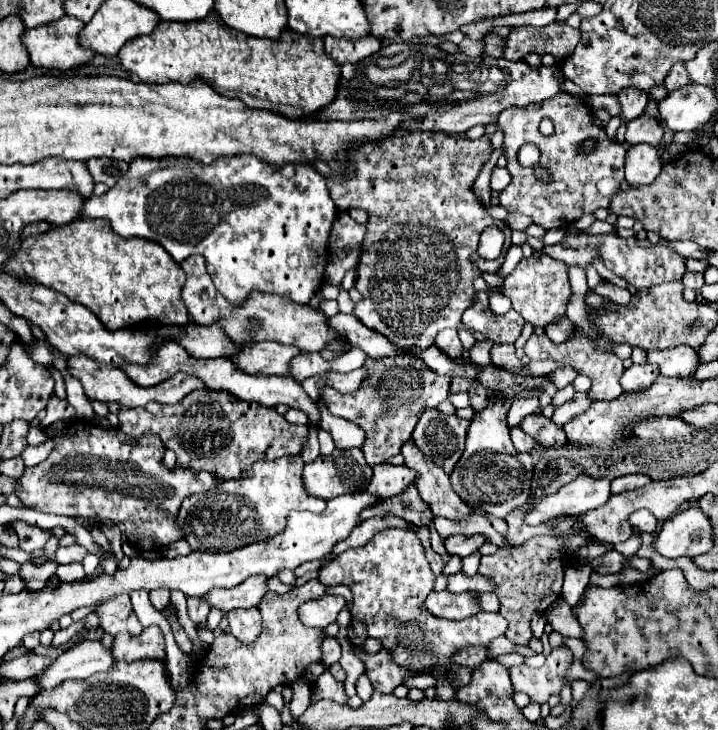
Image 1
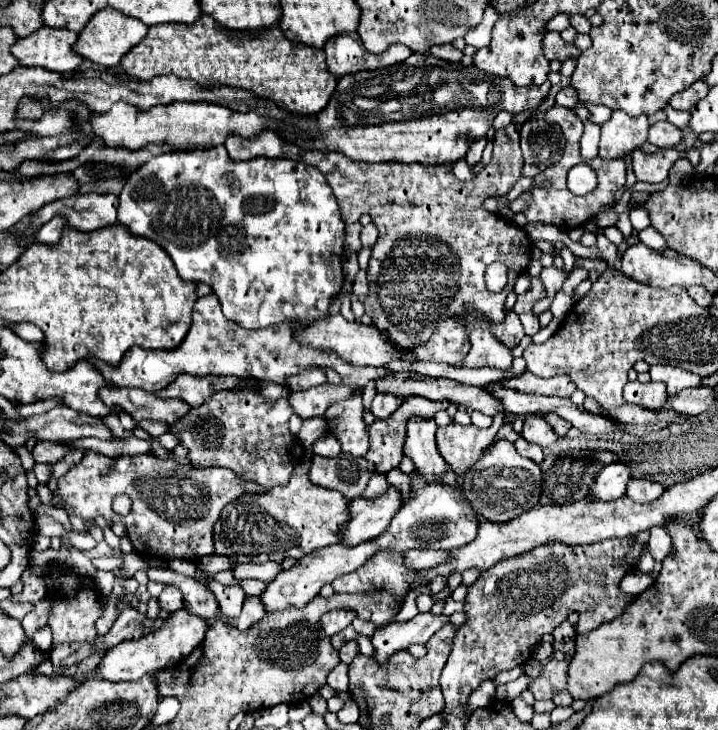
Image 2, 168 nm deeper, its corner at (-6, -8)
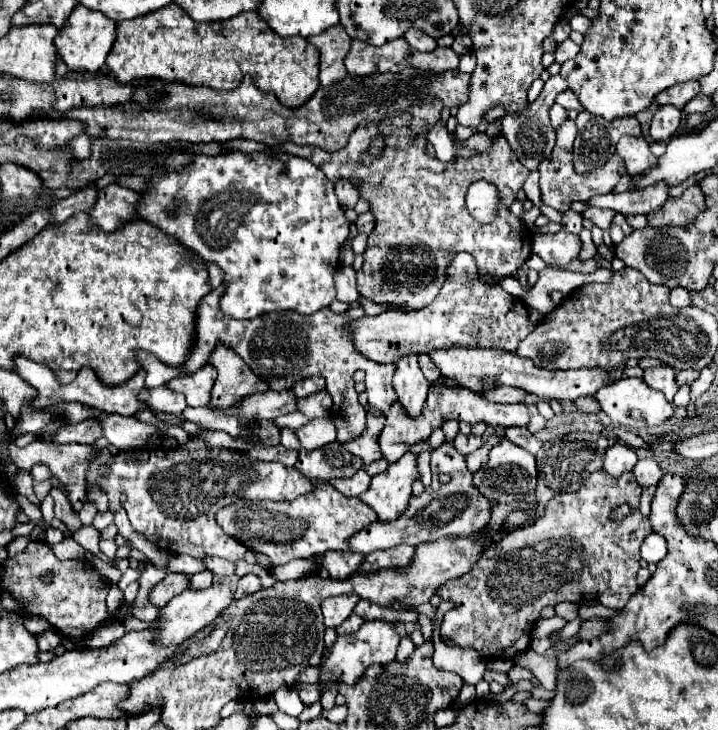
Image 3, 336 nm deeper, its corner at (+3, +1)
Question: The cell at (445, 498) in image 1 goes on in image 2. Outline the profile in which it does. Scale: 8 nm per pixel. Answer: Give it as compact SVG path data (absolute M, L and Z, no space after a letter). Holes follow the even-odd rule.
M410 417L408 435L404 443L404 455L414 461L418 475L430 483L438 483L438 477L448 471L448 463L436 449L434 433L436 433L434 419Z

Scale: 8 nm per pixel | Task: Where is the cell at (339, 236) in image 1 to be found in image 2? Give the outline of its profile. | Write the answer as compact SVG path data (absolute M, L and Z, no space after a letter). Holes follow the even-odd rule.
M368 223L366 227L362 227L360 241L362 241L362 247L364 249L372 249L374 243L376 243L376 237L378 237L378 229L374 227L374 223Z

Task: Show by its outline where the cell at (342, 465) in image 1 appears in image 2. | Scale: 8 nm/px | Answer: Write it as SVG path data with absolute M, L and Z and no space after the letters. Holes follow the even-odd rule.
M316 455L310 467L310 481L318 487L334 489L342 493L346 499L360 497L368 485L368 479L374 475L374 465L364 457L350 457L350 455L336 455L332 459Z

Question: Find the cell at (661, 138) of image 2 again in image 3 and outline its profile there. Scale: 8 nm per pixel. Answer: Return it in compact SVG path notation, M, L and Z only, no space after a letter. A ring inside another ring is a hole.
M659 106L659 110L653 116L649 136L653 140L667 142L679 130L679 124L681 124L681 110L673 106Z

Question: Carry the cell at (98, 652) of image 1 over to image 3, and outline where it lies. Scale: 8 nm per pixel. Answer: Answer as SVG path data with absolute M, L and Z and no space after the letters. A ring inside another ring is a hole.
M211 584L209 588L197 592L197 590L185 590L179 596L175 596L165 608L161 608L157 630L159 630L159 640L161 644L181 644L201 628L213 624L221 612L233 602L233 594L227 584Z

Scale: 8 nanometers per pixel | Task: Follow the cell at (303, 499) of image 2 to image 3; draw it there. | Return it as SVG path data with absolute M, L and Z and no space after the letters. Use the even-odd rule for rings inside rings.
M317 482L317 490L295 498L293 502L251 502L235 500L217 514L225 532L243 540L255 552L267 554L275 566L293 558L319 556L325 550L349 550L349 538L369 524L377 522L377 514L359 498L347 498L333 486Z

